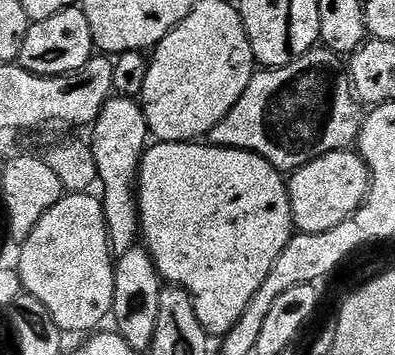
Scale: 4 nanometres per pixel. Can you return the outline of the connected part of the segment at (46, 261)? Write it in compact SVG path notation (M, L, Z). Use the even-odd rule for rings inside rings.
M91 192L68 193L57 205L50 207L46 215L30 231L30 235L19 246L20 283L23 292L29 297L38 299L46 311L50 311L50 319L60 328L61 334L84 333L91 334L99 330L103 321L109 320L114 303L114 256L109 245L107 221L104 218L101 198Z

